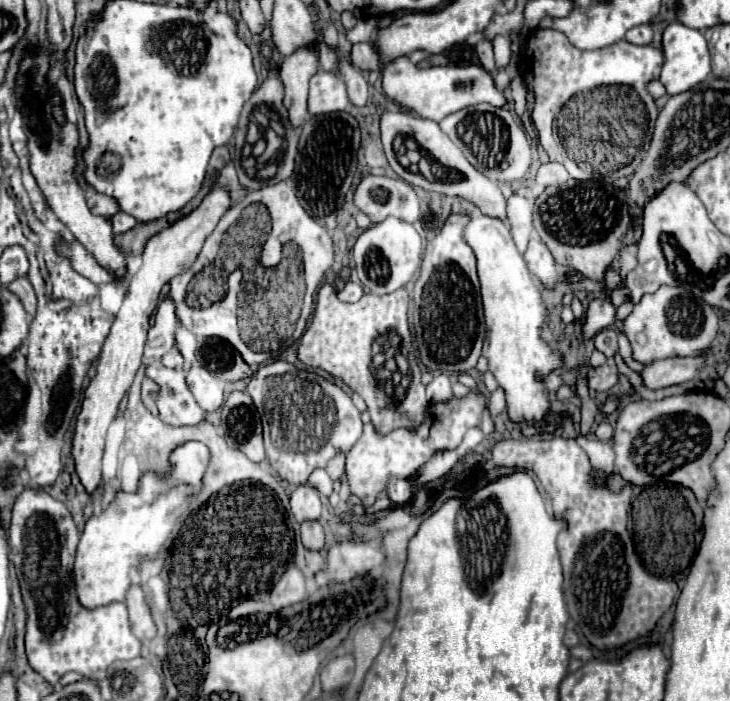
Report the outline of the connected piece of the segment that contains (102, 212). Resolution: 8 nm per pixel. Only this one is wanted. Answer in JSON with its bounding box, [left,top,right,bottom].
[87,192,119,218]

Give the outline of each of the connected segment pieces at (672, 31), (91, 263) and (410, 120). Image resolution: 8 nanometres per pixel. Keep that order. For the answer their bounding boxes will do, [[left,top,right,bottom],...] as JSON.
[[661,22,711,96],[59,242,117,284],[381,112,507,220]]

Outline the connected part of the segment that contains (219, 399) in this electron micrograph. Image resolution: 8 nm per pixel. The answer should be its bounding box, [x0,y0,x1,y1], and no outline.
[187,370,223,412]

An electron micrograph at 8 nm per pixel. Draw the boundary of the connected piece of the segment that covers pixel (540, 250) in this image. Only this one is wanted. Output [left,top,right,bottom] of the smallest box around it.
[525,238,559,290]

